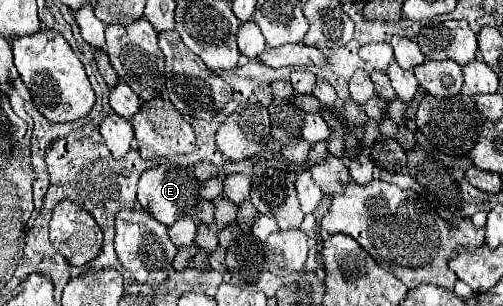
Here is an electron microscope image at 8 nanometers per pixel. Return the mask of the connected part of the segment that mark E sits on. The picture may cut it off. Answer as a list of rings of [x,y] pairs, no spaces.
[[[196,154],[178,156],[174,162],[166,162],[156,168],[144,170],[138,180],[140,206],[146,208],[154,218],[164,222],[166,226],[172,226],[182,216],[192,218],[196,214],[196,208],[202,198],[198,194],[200,184],[196,182],[196,176],[194,176],[194,162],[196,162]]]

